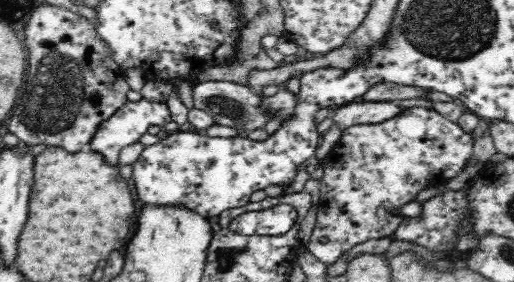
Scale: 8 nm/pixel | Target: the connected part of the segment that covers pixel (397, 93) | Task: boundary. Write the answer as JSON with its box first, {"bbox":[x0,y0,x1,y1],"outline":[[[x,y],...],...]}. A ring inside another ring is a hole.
{"bbox":[363,81,435,103],"outline":[[[381,81],[381,83],[375,83],[373,87],[369,88],[367,93],[363,95],[363,102],[393,102],[395,100],[426,100],[431,103],[435,103],[431,101],[426,94],[428,92],[432,92],[429,89],[424,89],[421,87],[417,87],[416,85],[399,85],[398,83],[390,83],[389,81]]]}

